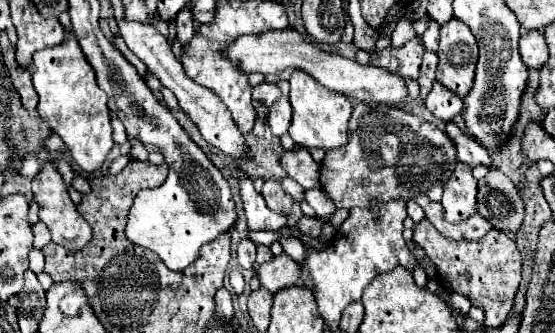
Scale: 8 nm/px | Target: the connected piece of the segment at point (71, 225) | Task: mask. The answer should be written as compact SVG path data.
M46 163L42 167L42 171L34 177L32 193L34 193L34 201L38 203L38 217L50 229L50 235L52 235L54 243L66 247L68 251L78 251L92 239L92 231L90 231L88 223L76 211L76 205L72 203L72 199L68 195L68 187L66 187L62 175L56 171L56 167L52 163Z

